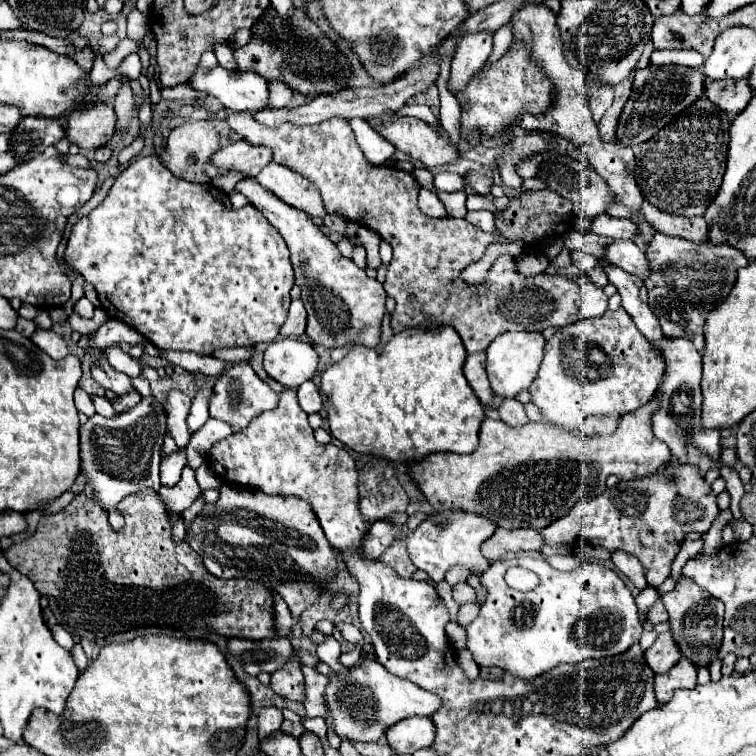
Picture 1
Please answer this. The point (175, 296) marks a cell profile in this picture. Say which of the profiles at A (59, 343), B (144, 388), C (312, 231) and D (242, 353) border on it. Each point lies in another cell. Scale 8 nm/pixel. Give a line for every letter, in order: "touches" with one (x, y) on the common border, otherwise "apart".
A: apart
B: apart
C: touches (280, 234)
D: touches (229, 347)

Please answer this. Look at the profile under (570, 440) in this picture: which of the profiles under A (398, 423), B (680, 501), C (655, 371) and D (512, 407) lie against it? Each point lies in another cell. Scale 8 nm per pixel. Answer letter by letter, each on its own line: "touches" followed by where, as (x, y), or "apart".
A: touches (452, 451)
B: touches (572, 507)
C: touches (561, 426)
D: touches (510, 425)

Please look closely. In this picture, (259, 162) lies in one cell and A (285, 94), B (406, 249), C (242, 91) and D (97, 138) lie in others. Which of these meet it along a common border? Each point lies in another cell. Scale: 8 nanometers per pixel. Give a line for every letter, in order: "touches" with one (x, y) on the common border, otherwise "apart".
A: apart
B: touches (258, 145)
C: apart
D: apart

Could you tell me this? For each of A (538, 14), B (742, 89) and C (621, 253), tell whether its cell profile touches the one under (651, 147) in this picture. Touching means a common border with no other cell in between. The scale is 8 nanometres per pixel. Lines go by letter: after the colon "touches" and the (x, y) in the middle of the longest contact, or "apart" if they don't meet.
A: touches (634, 175)
B: touches (725, 111)
C: apart

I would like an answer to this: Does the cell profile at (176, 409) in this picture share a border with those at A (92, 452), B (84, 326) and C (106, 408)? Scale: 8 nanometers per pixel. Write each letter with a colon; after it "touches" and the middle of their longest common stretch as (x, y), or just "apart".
A: touches (165, 418)
B: apart
C: apart

